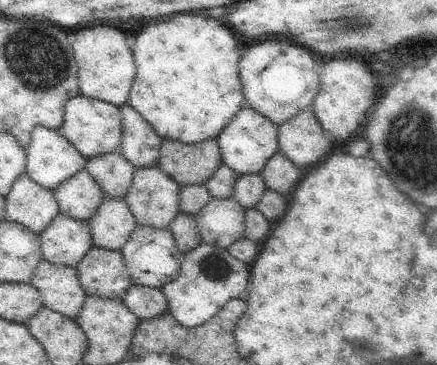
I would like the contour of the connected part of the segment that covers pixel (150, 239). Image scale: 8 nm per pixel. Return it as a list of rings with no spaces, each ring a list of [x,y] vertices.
[[[138,224],[129,235],[121,252],[132,283],[155,288],[162,288],[177,275],[183,257],[170,227],[157,229],[157,227]]]

